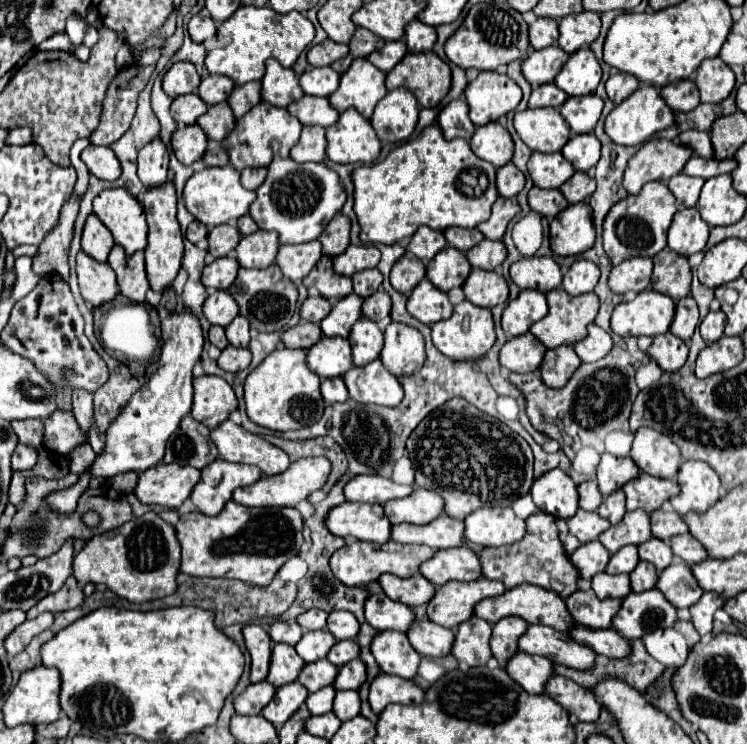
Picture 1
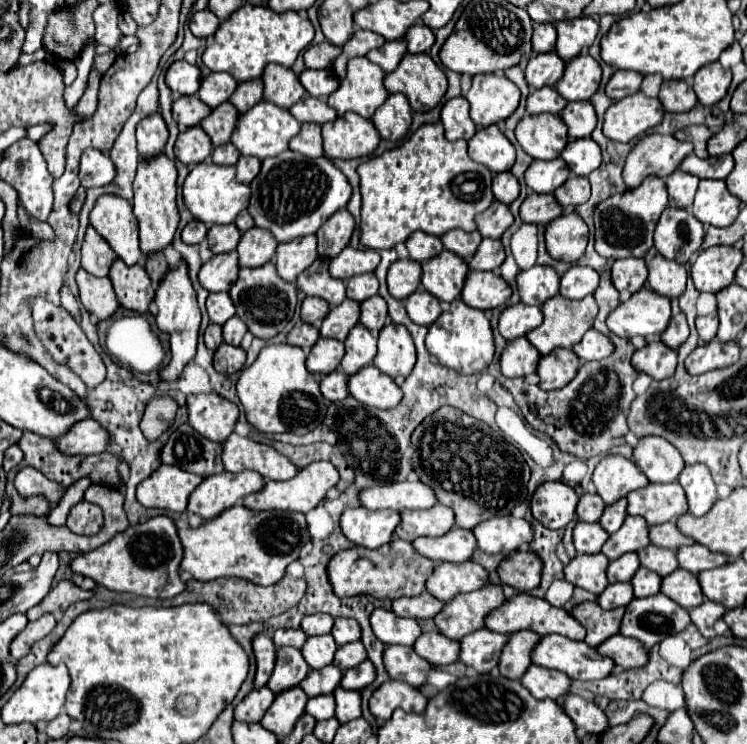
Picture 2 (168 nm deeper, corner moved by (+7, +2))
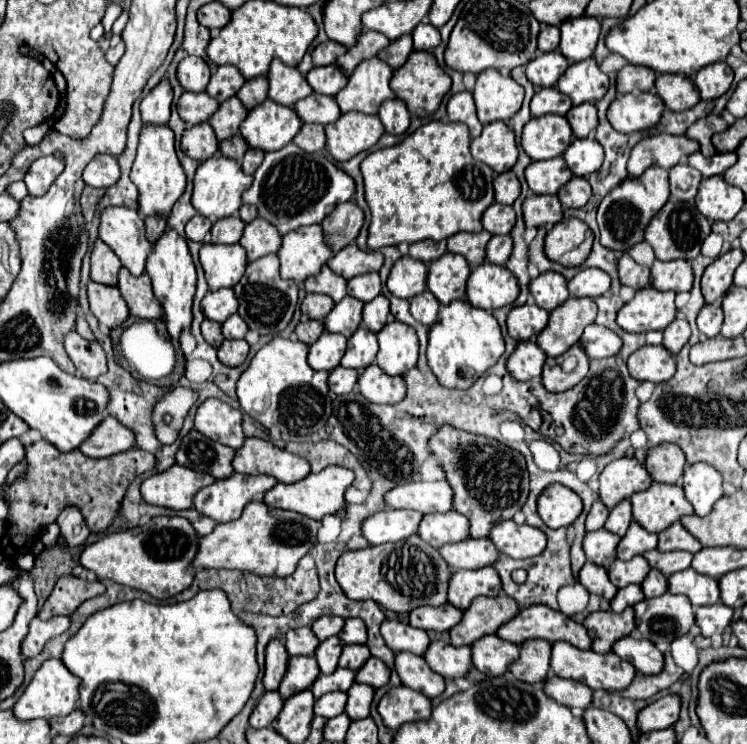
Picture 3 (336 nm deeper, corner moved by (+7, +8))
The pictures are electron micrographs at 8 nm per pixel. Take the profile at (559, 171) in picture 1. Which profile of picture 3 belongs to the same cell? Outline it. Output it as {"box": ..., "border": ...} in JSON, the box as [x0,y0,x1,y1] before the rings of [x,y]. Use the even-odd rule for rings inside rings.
{"box":[526,158,572,194],"border":[[[552,158],[542,162],[530,162],[526,168],[526,182],[534,194],[558,194],[558,190],[572,178],[564,158]]]}

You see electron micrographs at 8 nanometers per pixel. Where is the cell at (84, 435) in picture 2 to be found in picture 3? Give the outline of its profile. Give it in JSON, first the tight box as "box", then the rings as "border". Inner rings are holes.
{"box":[80,416,136,458],"border":[[[106,416],[100,422],[100,428],[96,428],[96,432],[88,438],[88,444],[84,444],[80,452],[90,458],[108,458],[132,450],[134,446],[136,446],[134,432],[124,424],[120,424],[116,418]]]}

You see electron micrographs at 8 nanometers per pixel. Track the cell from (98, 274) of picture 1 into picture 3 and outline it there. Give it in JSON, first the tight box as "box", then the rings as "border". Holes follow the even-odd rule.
{"box":[88,282,130,328],"border":[[[88,282],[88,300],[90,300],[90,310],[98,318],[100,324],[108,328],[118,328],[122,326],[130,312],[128,306],[120,294],[118,288],[108,288],[104,284]]]}

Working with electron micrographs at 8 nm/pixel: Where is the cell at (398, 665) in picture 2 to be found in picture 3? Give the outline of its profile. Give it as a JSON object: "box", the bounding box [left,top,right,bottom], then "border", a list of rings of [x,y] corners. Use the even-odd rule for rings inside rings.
{"box":[396,652,444,698],"border":[[[408,652],[396,654],[396,670],[404,686],[424,692],[428,698],[436,698],[444,692],[444,678],[432,672],[422,656],[408,656]]]}

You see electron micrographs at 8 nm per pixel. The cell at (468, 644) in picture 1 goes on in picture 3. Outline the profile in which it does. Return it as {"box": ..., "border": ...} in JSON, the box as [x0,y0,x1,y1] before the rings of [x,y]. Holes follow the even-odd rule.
{"box":[472,636,520,676],"border":[[[484,636],[472,646],[474,666],[486,676],[502,676],[508,672],[510,664],[514,664],[520,656],[520,648],[516,644],[508,644],[498,636]]]}

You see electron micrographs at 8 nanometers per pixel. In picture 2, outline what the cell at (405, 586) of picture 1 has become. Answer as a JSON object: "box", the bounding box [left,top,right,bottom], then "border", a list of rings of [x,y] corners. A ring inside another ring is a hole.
{"box":[392,592,442,618],"border":[[[422,592],[420,596],[412,596],[412,598],[396,598],[392,600],[392,610],[398,616],[406,616],[406,618],[432,618],[442,610],[442,602],[432,598],[432,594]]]}

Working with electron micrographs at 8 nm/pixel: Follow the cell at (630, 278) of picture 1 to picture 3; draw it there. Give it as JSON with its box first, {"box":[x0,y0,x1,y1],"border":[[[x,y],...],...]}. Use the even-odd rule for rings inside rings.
{"box":[618,254,650,290],"border":[[[624,254],[618,262],[618,274],[620,274],[620,282],[624,286],[630,286],[634,290],[640,290],[648,284],[650,278],[650,268],[636,264],[630,254]]]}

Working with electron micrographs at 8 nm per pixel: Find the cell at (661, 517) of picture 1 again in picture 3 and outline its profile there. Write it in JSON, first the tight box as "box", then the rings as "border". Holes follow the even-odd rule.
{"box":[658,522,702,554],"border":[[[680,522],[672,524],[672,528],[668,528],[668,532],[660,532],[658,538],[660,538],[660,542],[658,542],[660,552],[686,550],[686,552],[696,554],[702,550],[702,544],[692,534],[688,534]]]}

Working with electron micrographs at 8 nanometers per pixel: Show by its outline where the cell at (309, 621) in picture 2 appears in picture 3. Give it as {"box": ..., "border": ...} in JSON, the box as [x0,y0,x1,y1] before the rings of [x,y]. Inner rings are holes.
{"box":[312,616,344,642],"border":[[[324,616],[324,618],[320,618],[320,620],[316,620],[314,624],[312,624],[312,632],[316,634],[316,638],[320,640],[320,642],[324,642],[326,638],[330,638],[330,636],[338,636],[338,632],[344,628],[344,620],[340,620],[338,616]]]}

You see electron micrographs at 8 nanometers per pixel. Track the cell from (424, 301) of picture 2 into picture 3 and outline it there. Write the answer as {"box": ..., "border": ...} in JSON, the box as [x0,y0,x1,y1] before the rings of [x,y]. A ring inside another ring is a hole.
{"box":[410,290,440,326],"border":[[[428,290],[410,300],[410,314],[424,326],[432,326],[436,322],[438,308],[440,308],[440,302]]]}

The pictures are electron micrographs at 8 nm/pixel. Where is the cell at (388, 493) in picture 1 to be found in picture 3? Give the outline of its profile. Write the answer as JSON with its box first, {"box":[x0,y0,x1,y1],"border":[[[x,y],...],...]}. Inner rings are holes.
{"box":[386,482,454,514],"border":[[[408,482],[386,494],[386,504],[422,514],[444,514],[454,508],[454,492],[448,482]]]}

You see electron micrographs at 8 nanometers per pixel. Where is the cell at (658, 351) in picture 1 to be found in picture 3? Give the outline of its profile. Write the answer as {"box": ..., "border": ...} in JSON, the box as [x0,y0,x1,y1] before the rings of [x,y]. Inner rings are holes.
{"box":[628,346,676,384],"border":[[[644,346],[628,358],[628,370],[632,378],[638,382],[648,380],[654,384],[662,384],[674,376],[676,362],[674,362],[674,356],[666,348]]]}

